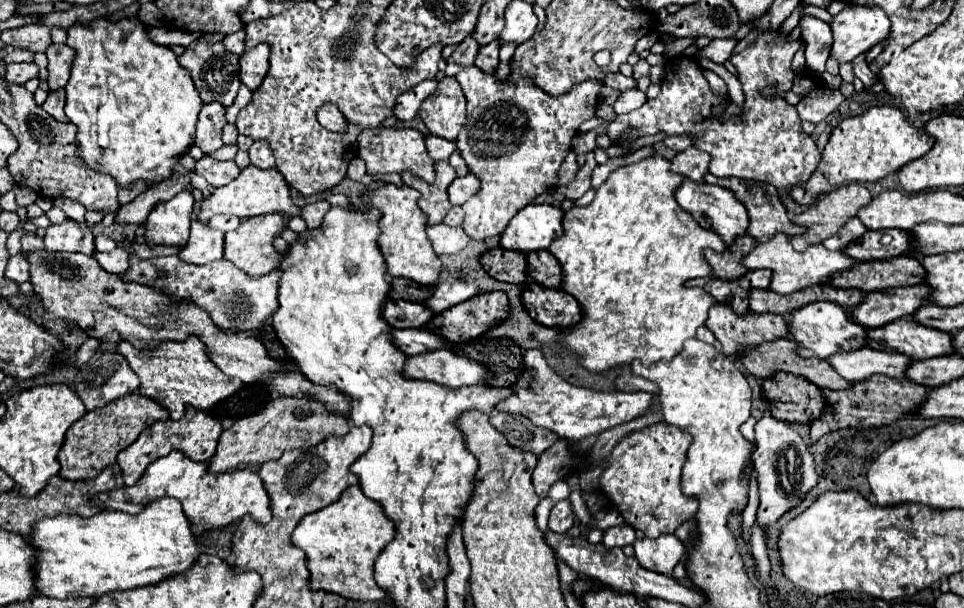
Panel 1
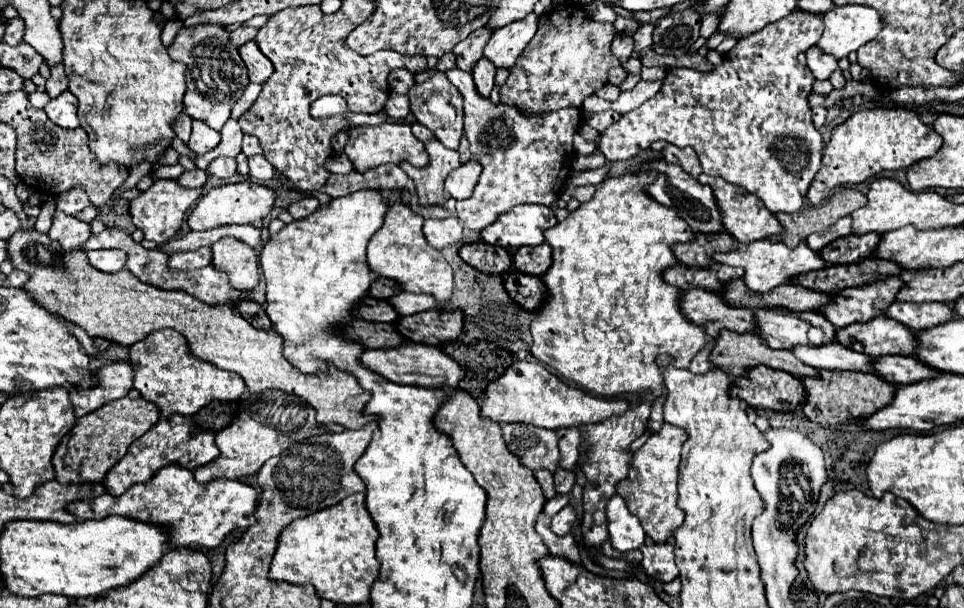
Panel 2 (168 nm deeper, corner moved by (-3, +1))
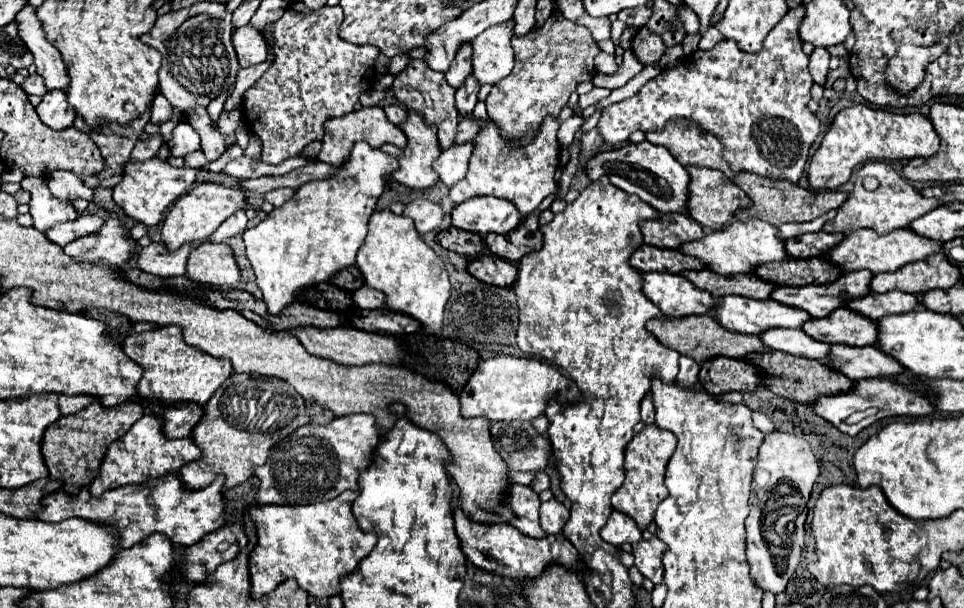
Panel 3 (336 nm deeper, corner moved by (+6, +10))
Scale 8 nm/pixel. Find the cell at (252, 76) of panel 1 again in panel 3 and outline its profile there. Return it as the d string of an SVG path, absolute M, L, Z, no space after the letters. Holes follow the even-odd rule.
M246 24L246 28L236 28L232 34L232 42L242 68L260 64L268 58L268 42L252 24Z

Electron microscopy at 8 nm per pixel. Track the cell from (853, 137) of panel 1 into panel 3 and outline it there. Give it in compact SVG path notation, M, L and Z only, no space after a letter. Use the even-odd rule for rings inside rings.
M858 104L858 106L852 106L852 108L844 108L836 114L830 130L826 132L820 148L816 150L816 154L812 156L812 162L810 162L810 168L808 168L808 180L810 180L810 186L814 190L836 190L838 186L846 184L852 176L852 170L856 164L864 164L868 160L912 160L912 158L928 158L928 156L934 156L940 148L940 138L932 126L932 122L922 116L922 114L906 114L906 116L898 116L898 114L892 114L892 112L886 112L886 110L876 110L876 108L870 108L866 104Z

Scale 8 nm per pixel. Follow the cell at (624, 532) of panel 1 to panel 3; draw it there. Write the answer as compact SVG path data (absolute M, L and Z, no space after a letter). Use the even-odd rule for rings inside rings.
M614 510L606 526L600 530L600 536L604 542L610 542L614 546L620 546L624 542L636 544L638 540L642 540L642 530L636 526L636 522L630 516Z

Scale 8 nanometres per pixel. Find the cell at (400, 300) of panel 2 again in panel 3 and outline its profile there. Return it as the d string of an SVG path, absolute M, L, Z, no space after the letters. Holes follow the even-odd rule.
M358 288L358 290L352 292L352 300L358 308L376 310L376 308L382 308L384 294L378 292L378 290L370 290L370 288Z

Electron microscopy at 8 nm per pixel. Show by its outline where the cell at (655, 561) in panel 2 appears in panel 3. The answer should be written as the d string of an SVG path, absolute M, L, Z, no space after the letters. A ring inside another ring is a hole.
M652 536L650 540L640 540L634 544L634 558L636 558L636 568L642 572L644 578L652 580L654 584L662 584L662 556L664 556L664 544L660 538Z

